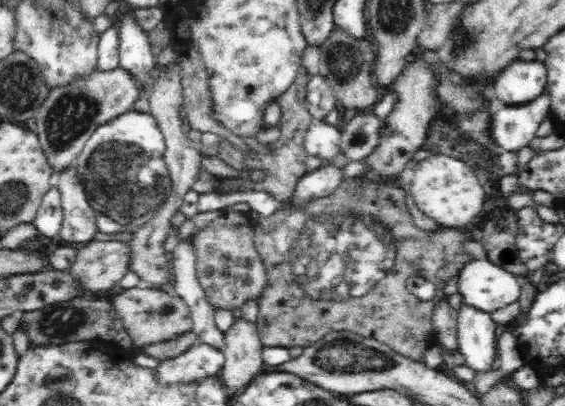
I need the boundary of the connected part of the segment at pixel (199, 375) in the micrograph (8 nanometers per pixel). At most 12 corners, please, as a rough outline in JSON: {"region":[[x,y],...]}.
{"region":[[197,343],[155,368],[169,389],[219,376],[225,356]]}

